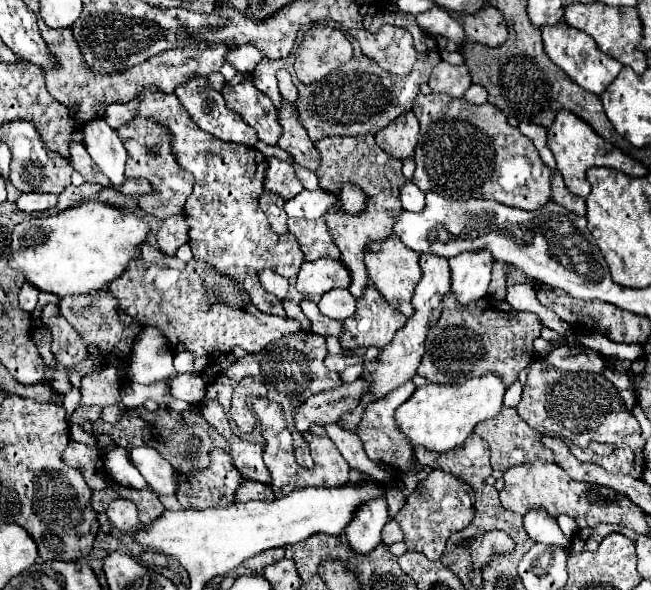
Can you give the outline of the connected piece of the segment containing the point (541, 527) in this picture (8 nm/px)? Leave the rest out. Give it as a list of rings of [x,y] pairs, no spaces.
[[[537,508],[537,510],[527,512],[525,518],[523,518],[523,522],[525,522],[527,534],[535,542],[557,546],[557,548],[563,548],[563,550],[567,550],[571,546],[571,538],[567,538],[561,532],[561,528],[555,522],[555,518],[553,516],[547,516],[547,512],[543,512],[543,508]]]

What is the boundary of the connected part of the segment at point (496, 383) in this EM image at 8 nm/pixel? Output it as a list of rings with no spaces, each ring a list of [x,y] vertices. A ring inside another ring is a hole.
[[[485,374],[471,378],[465,384],[427,384],[417,388],[415,394],[395,410],[397,428],[409,438],[411,446],[423,446],[431,452],[449,452],[461,446],[473,432],[475,424],[495,416],[503,408],[505,386],[499,376]]]

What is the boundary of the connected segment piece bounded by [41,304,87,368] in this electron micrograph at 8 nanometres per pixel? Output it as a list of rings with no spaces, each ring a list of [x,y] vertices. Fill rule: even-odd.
[[[47,304],[43,308],[41,320],[53,334],[51,350],[59,364],[63,364],[65,368],[73,368],[81,360],[87,358],[87,346],[83,344],[83,340],[79,340],[79,336],[75,336],[75,328],[71,328],[71,324],[67,324],[67,320],[61,316],[61,312],[55,304]]]

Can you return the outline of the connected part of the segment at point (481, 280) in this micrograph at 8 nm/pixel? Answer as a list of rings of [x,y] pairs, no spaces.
[[[489,250],[461,252],[449,260],[451,268],[451,292],[455,292],[461,304],[475,302],[487,296],[491,282],[493,256]]]

